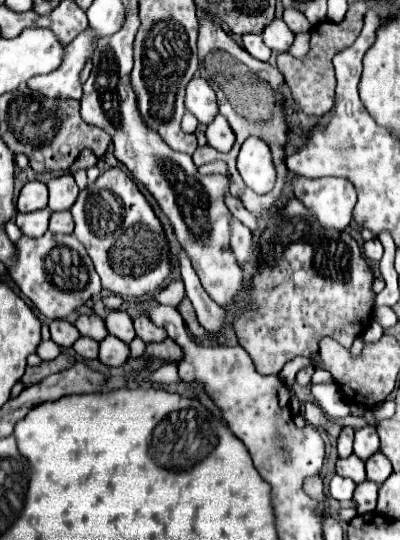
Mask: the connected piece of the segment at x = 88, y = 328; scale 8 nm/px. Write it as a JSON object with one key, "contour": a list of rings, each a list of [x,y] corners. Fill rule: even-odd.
{"contour":[[[82,314],[82,316],[78,316],[78,320],[74,322],[74,326],[78,328],[78,332],[80,332],[82,336],[94,338],[94,340],[98,340],[98,342],[104,340],[106,334],[108,334],[108,330],[106,330],[106,326],[104,326],[104,320],[102,320],[100,316],[96,316],[96,314],[92,314],[92,316]]]}

